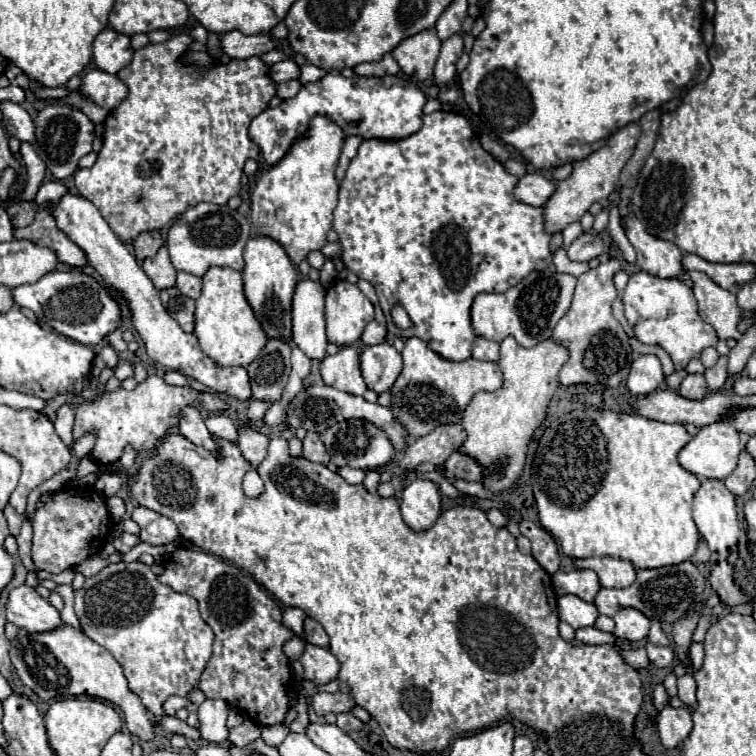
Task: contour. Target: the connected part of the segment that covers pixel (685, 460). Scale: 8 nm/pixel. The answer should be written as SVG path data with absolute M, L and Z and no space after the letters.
M716 421L712 425L706 425L706 427L700 427L698 435L692 437L684 447L682 451L678 453L678 461L680 465L694 473L696 477L706 477L706 479L726 479L734 469L736 469L736 463L738 463L738 455L740 455L740 439L738 439L738 431L724 423L724 421Z

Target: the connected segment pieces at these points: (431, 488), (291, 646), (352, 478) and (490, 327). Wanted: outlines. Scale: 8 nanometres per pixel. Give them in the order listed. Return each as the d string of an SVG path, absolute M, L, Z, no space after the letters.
M414 477L402 493L402 517L414 531L428 529L440 515L438 485L426 477Z
M300 637L290 639L290 641L284 645L284 653L286 653L286 657L288 657L290 661L298 661L298 659L302 657L302 653L304 653L304 641L302 641Z
M340 467L338 469L338 473L348 481L348 483L352 483L352 485L356 485L356 483L362 483L364 481L364 471L362 469L352 469L352 467Z
M544 269L530 273L526 279L522 279L522 283L504 293L480 293L472 303L474 333L498 343L506 337L514 337L522 347L532 347L544 339L550 339L556 323L570 307L574 285L576 277L558 273L554 269Z

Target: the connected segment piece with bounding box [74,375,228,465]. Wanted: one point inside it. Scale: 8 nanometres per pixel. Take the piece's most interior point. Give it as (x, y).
(142, 417)

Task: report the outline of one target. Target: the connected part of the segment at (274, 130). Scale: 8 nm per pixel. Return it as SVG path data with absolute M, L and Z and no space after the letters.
M328 73L320 81L306 83L302 91L282 101L278 107L262 111L250 123L250 139L260 147L268 165L274 165L290 149L294 137L298 137L314 115L324 115L336 121L344 135L360 135L364 139L400 139L416 133L422 125L422 107L426 103L424 91L404 75L384 75L384 77L342 77L338 73Z

